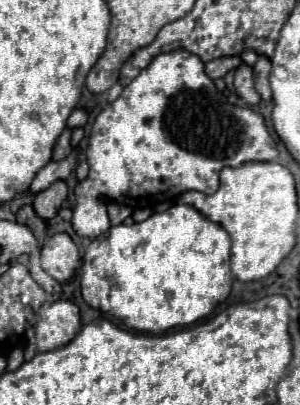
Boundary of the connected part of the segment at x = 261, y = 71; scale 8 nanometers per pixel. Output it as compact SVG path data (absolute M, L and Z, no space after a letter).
M259 57L259 61L253 67L255 75L255 89L263 97L263 101L271 101L271 87L269 87L269 73L271 73L271 61L267 57Z

